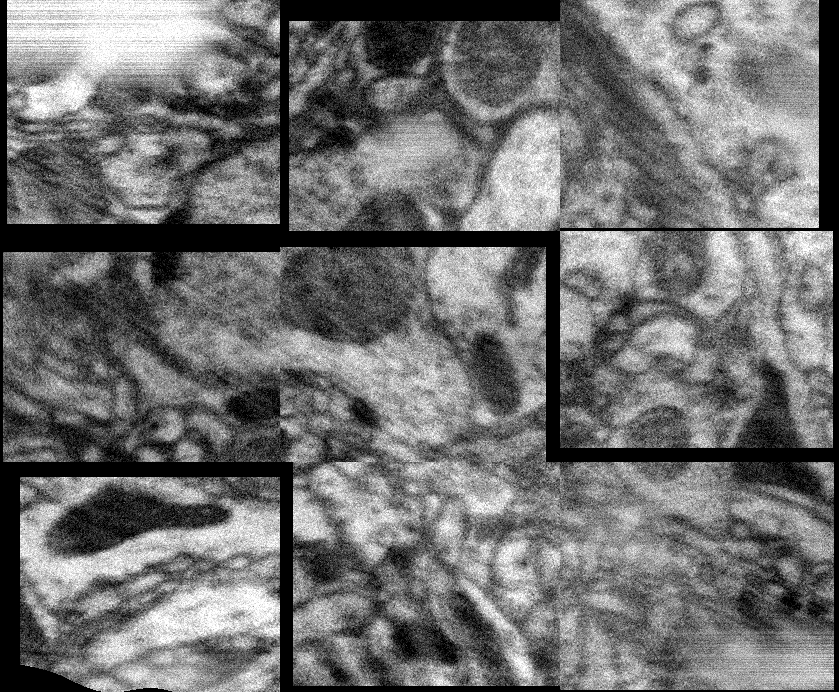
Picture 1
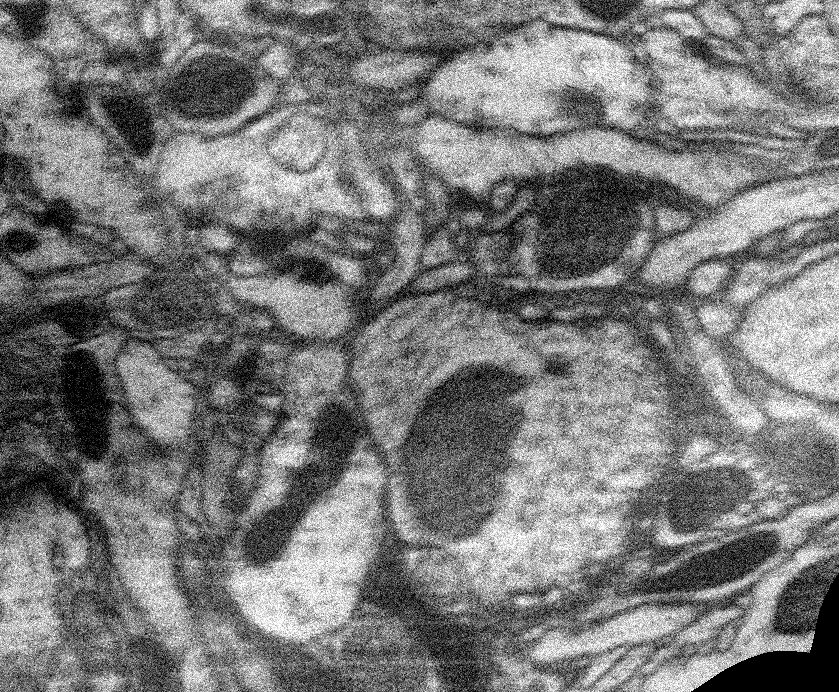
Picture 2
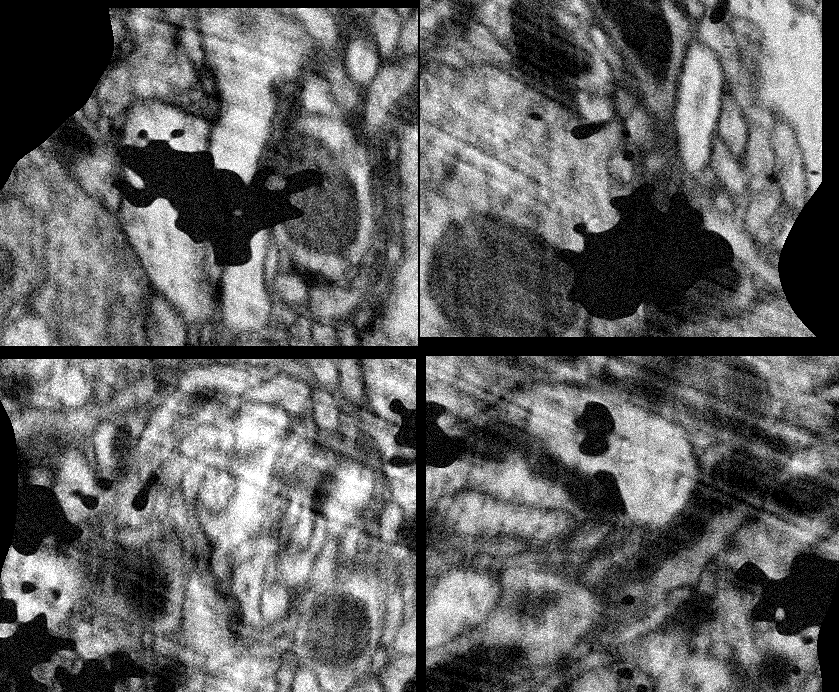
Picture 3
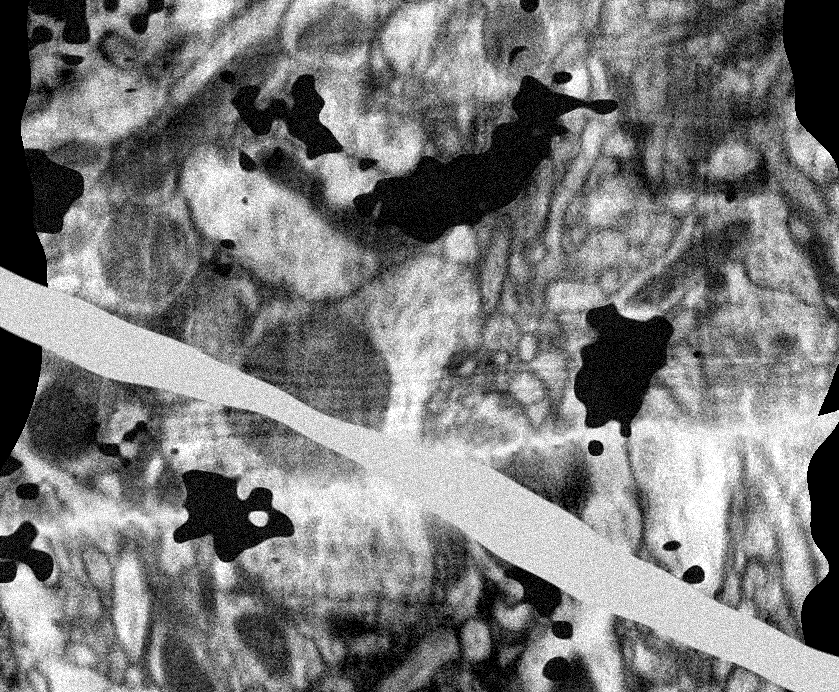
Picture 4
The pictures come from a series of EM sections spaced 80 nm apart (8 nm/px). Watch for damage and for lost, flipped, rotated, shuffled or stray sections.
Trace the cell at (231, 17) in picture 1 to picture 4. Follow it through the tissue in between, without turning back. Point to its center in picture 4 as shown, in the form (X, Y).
(99, 567)

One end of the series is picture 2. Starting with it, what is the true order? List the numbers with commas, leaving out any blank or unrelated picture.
2, 3, 4, 1

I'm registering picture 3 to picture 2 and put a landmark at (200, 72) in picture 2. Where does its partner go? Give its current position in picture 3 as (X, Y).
(134, 603)

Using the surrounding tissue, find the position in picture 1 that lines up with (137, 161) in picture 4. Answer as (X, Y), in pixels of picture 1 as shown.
(570, 19)

